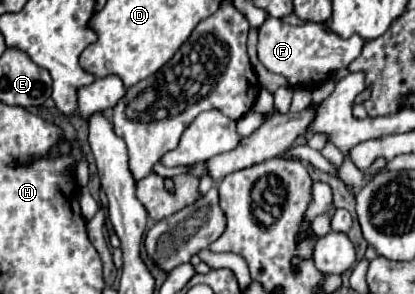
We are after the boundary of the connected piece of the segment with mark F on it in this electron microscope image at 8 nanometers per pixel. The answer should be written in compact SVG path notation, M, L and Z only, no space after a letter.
M268 16L266 22L258 28L258 60L266 70L282 74L290 80L292 86L314 88L328 80L336 70L346 68L356 56L360 56L366 40L360 36L340 38L338 34L324 32L321 23L307 22L293 26L282 22L280 18Z

